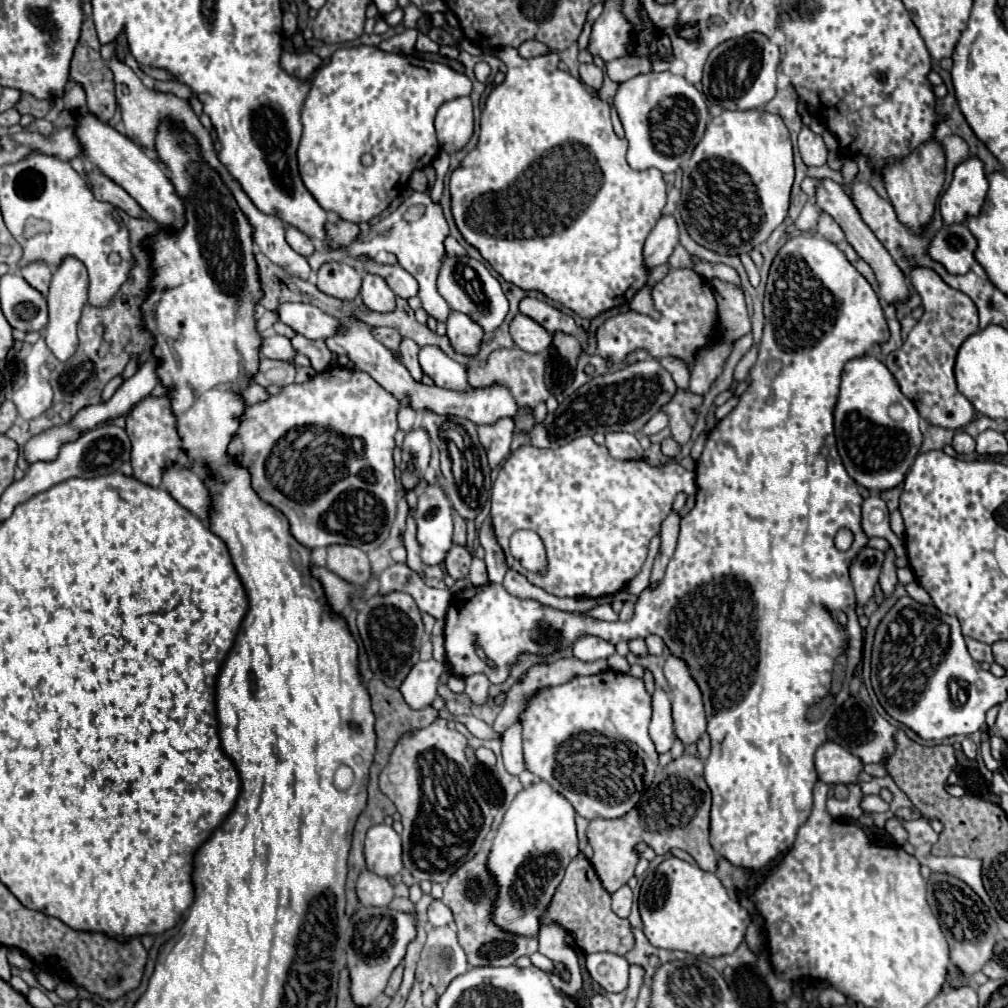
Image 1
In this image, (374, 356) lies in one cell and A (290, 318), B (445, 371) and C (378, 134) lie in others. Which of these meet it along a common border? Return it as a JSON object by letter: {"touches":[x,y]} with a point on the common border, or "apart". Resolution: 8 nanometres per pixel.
{"A":{"touches":[336,330]},"B":{"touches":[450,388]},"C":"apart"}

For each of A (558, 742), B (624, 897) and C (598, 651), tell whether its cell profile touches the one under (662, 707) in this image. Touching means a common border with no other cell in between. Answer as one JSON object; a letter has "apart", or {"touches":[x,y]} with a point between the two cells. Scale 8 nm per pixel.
{"A":{"touches":[648,727]},"B":"apart","C":"apart"}

